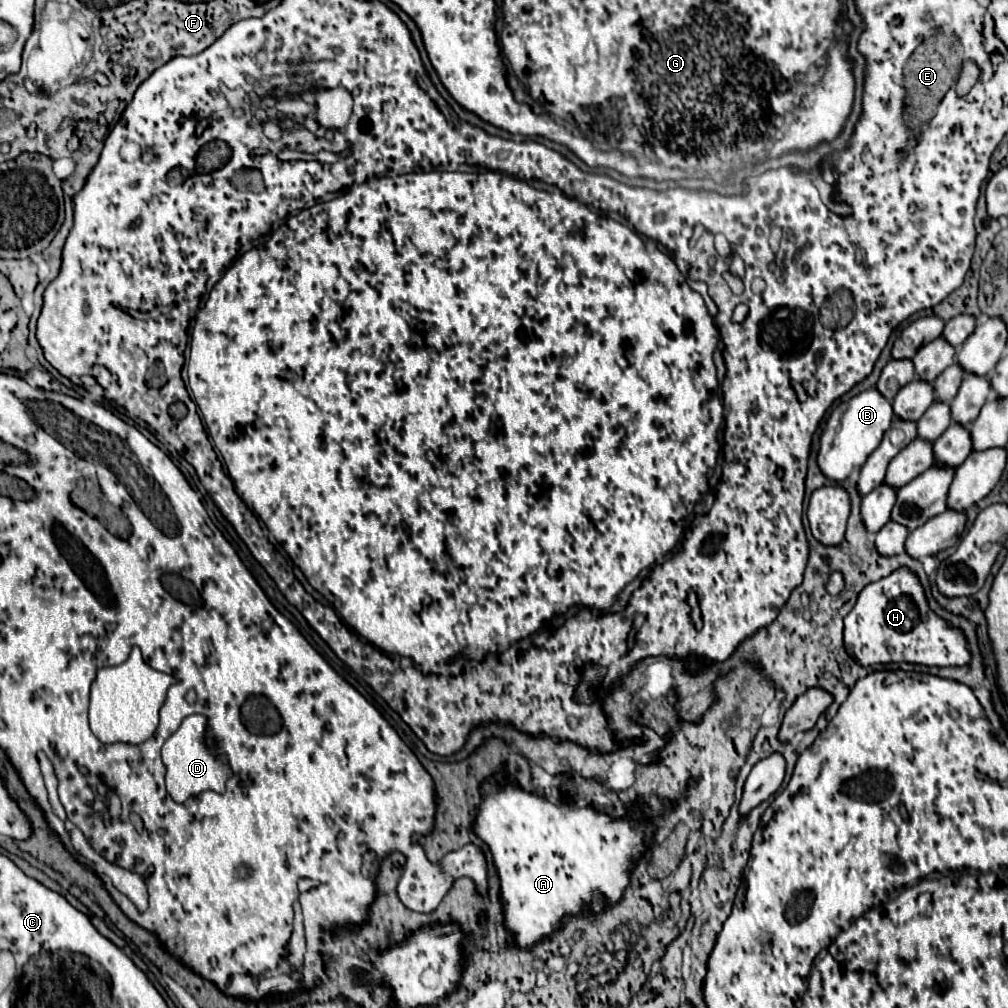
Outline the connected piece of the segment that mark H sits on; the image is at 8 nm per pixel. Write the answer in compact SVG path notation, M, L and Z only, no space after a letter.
M906 567L862 589L854 609L844 617L844 647L862 667L902 661L926 667L970 663L962 631L948 627L944 619L928 607L918 577Z

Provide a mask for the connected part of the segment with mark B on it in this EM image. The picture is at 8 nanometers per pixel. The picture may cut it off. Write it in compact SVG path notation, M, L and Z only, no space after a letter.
M876 389L862 391L852 399L834 407L830 417L826 419L826 427L820 435L820 451L818 451L818 467L830 481L844 481L856 467L862 467L870 453L880 445L884 433L892 423L892 403L882 397Z

